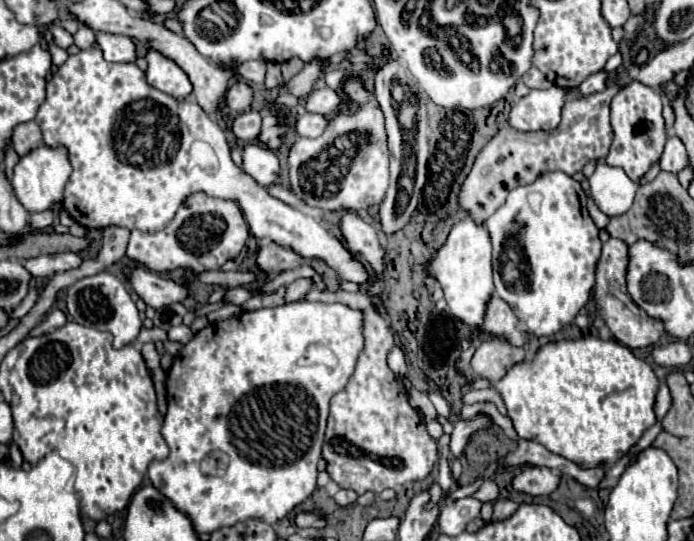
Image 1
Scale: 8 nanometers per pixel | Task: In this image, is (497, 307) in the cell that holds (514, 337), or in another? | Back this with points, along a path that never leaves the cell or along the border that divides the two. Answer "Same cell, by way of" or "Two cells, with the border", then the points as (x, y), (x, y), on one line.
Same cell, by way of (503, 324)

